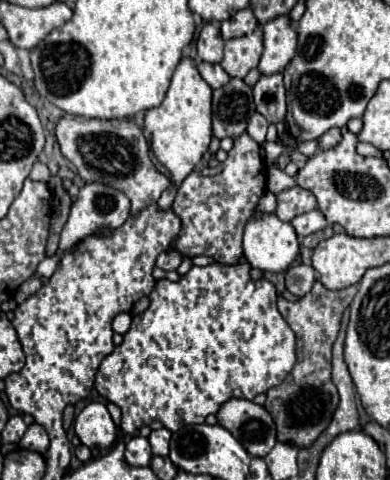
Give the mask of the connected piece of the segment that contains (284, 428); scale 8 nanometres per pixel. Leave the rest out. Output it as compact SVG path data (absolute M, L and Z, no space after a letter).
M316 282L316 298L300 298L296 302L278 298L278 310L298 338L296 366L282 384L266 392L268 400L264 408L276 422L278 442L292 444L296 448L310 448L310 444L314 444L314 440L326 430L326 426L314 426L314 424L320 422L330 424L332 414L338 406L338 390L330 378L332 344L338 336L342 314L350 306L356 292L358 292L356 286L348 286L344 290L328 290L320 282Z

